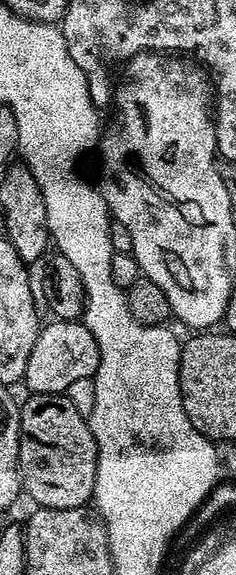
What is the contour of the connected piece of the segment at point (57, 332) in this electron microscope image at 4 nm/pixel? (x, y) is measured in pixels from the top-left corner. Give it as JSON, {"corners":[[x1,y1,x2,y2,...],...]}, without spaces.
{"corners":[[52,320,49,323,41,329,38,340,34,340,34,352,30,352,22,379,32,394,63,394,74,380,92,378,100,363,98,344,83,321]]}

